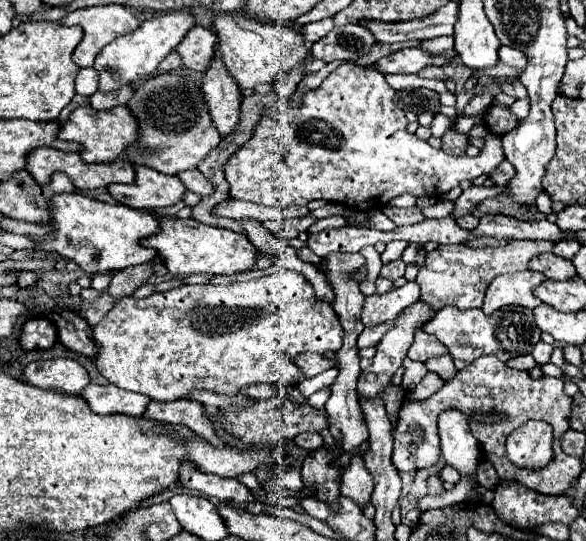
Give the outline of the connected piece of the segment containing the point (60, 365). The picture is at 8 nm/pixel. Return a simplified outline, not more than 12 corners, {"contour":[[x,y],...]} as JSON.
{"contour":[[75,359],[35,361],[25,377],[39,389],[79,395],[89,373]]}

